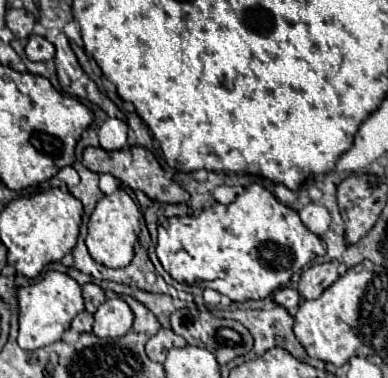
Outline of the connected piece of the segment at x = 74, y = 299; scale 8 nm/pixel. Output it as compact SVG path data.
M46 272L36 284L18 288L18 346L24 350L38 350L54 344L70 328L72 318L84 310L82 290L76 280L62 272Z

